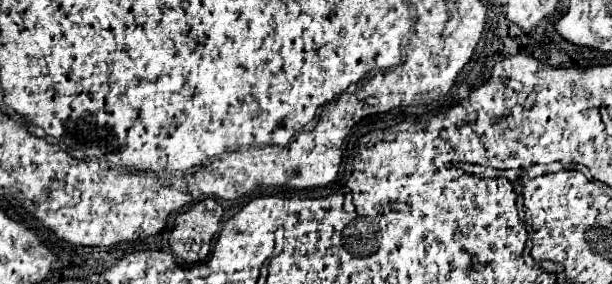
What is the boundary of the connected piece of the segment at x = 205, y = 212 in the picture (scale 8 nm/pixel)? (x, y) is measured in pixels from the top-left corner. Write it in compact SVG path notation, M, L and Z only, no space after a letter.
M213 198L197 202L187 212L179 214L175 228L169 232L171 252L191 264L205 262L211 250L211 240L219 230L223 208Z

